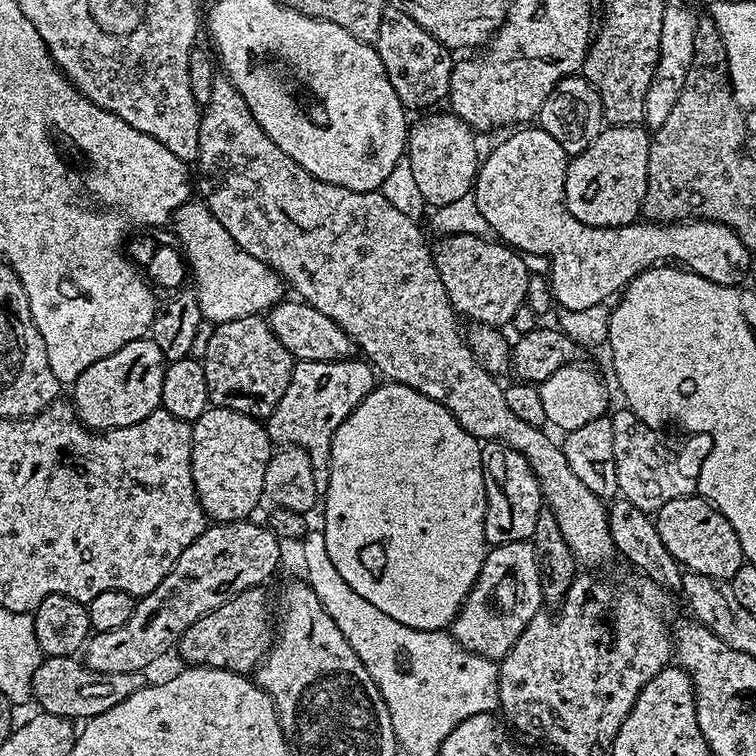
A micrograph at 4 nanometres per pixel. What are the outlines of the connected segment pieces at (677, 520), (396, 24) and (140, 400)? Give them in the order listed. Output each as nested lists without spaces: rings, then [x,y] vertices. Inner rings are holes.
[[[699,494],[674,498],[666,502],[654,514],[658,538],[662,538],[666,550],[680,564],[681,569],[698,574],[706,574],[710,578],[731,581],[732,575],[738,571],[738,566],[745,564],[744,551],[740,545],[738,534],[734,534],[734,526],[712,505],[711,500],[704,499]]]
[[[397,6],[385,7],[382,26],[378,30],[375,50],[382,58],[386,78],[394,86],[394,94],[404,103],[405,109],[426,108],[443,101],[448,94],[454,56],[426,30],[413,20],[410,14]]]
[[[151,338],[126,342],[126,346],[122,346],[122,350],[114,350],[114,354],[106,354],[106,358],[94,362],[94,366],[86,366],[86,370],[82,370],[82,374],[78,374],[78,378],[70,388],[72,391],[70,403],[76,409],[76,416],[93,432],[134,426],[134,422],[142,422],[146,418],[150,418],[150,414],[154,414],[154,410],[160,407],[165,367],[166,361],[162,351]]]

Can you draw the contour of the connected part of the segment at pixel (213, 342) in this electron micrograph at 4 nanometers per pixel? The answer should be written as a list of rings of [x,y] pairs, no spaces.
[[[263,315],[234,318],[225,324],[215,325],[210,334],[210,342],[202,359],[206,374],[206,390],[209,405],[217,408],[229,408],[238,414],[246,414],[257,418],[266,418],[282,402],[282,394],[286,394],[286,386],[290,386],[290,374],[294,363],[292,356],[278,342],[274,330]]]

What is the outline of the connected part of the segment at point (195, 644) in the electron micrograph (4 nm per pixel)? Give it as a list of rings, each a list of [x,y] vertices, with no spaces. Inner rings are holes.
[[[260,586],[248,588],[222,606],[210,610],[210,614],[198,618],[198,622],[180,636],[178,653],[185,660],[183,663],[197,668],[224,668],[228,672],[251,673],[274,639],[270,627],[270,604],[264,601],[264,591]]]

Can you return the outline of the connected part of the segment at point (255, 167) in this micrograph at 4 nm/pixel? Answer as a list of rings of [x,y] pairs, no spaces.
[[[218,78],[214,82],[214,90],[210,93],[210,102],[203,107],[200,118],[200,154],[198,157],[198,165],[200,164],[200,172],[204,175],[204,192],[208,208],[213,212],[215,218],[226,228],[230,237],[234,238],[238,246],[247,254],[253,255],[259,262],[264,263],[273,271],[279,273],[281,279],[289,289],[292,288],[297,297],[303,303],[314,306],[314,310],[318,310],[322,314],[326,314],[326,318],[330,318],[338,326],[342,326],[342,330],[347,334],[357,349],[362,351],[363,359],[367,360],[372,365],[373,369],[385,381],[394,384],[405,384],[414,390],[418,390],[418,394],[426,394],[426,398],[434,398],[434,402],[438,402],[442,406],[446,406],[446,410],[450,410],[450,414],[454,414],[454,418],[459,422],[470,435],[475,436],[481,442],[495,442],[497,444],[505,444],[514,450],[518,450],[518,454],[522,454],[522,458],[526,458],[526,462],[531,466],[532,473],[540,479],[540,494],[543,503],[546,505],[547,511],[554,514],[554,518],[558,518],[558,528],[562,530],[562,538],[566,538],[566,546],[570,546],[570,550],[576,555],[577,561],[581,565],[584,564],[604,564],[611,556],[617,555],[614,542],[610,538],[610,526],[608,525],[608,508],[605,501],[600,500],[589,490],[583,482],[578,479],[578,474],[574,474],[574,470],[570,470],[570,462],[566,462],[566,454],[563,447],[559,443],[556,444],[547,436],[547,431],[538,426],[530,426],[530,422],[522,422],[522,418],[517,418],[510,410],[510,405],[506,402],[506,394],[504,393],[505,385],[495,375],[487,372],[479,360],[473,355],[469,348],[465,333],[460,333],[460,328],[456,325],[458,321],[458,313],[452,308],[450,298],[446,294],[446,286],[442,286],[442,278],[436,269],[436,257],[433,249],[428,248],[428,244],[424,241],[424,236],[420,233],[420,228],[415,219],[402,214],[397,207],[392,206],[386,200],[380,190],[375,192],[355,192],[354,190],[346,190],[339,188],[336,184],[330,182],[322,182],[318,178],[314,178],[306,170],[302,170],[302,166],[298,166],[298,162],[294,162],[294,158],[290,158],[290,154],[286,154],[286,150],[278,150],[278,146],[266,134],[266,130],[262,130],[262,126],[258,126],[258,122],[254,118],[254,114],[250,110],[250,106],[246,106],[246,98],[242,98],[242,94],[237,88],[230,83],[227,78]]]

